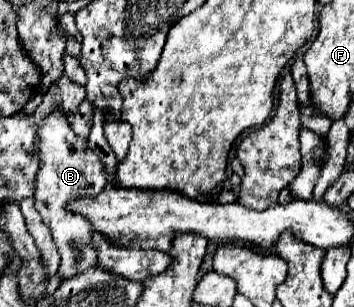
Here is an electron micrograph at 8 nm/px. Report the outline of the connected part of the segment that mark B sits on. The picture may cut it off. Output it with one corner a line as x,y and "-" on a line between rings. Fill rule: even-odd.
58,110
44,118
34,148
40,156
40,172
36,176
34,190
35,208
42,216
42,222
50,229
54,244
58,246
58,252
62,256
58,276
62,280
68,280
96,266
96,248
88,244
94,233
91,224
82,215
68,212
66,204
76,198
96,196
98,192
102,192
108,180
104,176
104,166
100,158
86,146
86,140
78,138
68,128
66,116
-
76,248
80,248
80,256
76,256

